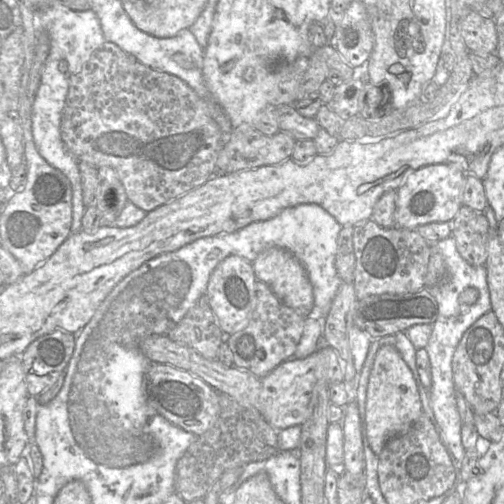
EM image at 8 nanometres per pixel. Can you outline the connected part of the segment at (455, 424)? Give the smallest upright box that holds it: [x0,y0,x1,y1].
[425,236,492,461]

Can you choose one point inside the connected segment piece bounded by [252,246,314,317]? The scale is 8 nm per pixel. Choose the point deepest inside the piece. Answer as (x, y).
(279, 269)

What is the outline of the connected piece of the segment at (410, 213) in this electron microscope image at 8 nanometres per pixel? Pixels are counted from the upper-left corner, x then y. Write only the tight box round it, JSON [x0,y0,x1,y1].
[395,164,467,229]

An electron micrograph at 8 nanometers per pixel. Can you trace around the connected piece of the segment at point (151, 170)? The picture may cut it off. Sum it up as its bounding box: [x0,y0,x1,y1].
[61,42,227,212]

